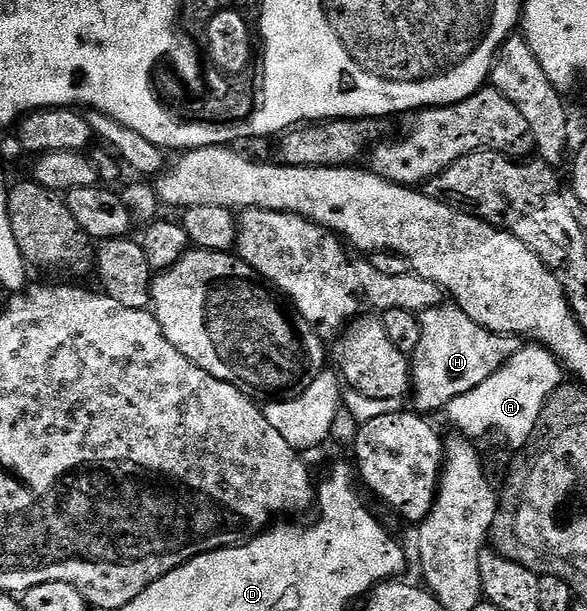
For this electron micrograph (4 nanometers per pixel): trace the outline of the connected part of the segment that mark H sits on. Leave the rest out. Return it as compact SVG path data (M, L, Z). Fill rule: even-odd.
M453 303L434 305L418 313L420 341L416 351L409 358L412 396L419 414L430 415L433 409L445 410L456 395L480 387L488 375L496 375L520 347L519 338L489 333L480 327L464 311Z

